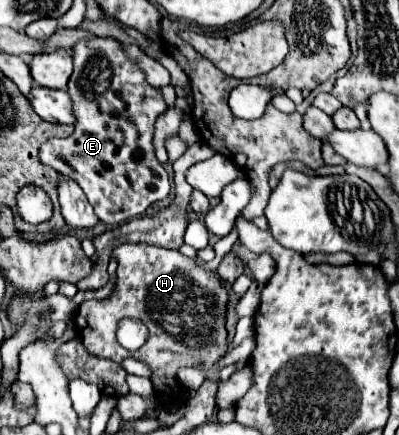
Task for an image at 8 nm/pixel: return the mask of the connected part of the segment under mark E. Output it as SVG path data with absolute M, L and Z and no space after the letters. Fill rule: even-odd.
M95 36L87 42L77 42L73 48L75 70L69 80L67 92L73 98L75 108L75 132L69 138L51 138L39 150L39 160L45 166L55 168L57 172L73 178L85 192L89 204L103 224L119 226L135 216L141 216L151 204L163 200L169 194L169 174L159 164L153 146L155 122L161 114L167 112L167 104L159 88L147 84L147 78L139 64L133 58L127 58L121 42L113 38Z

